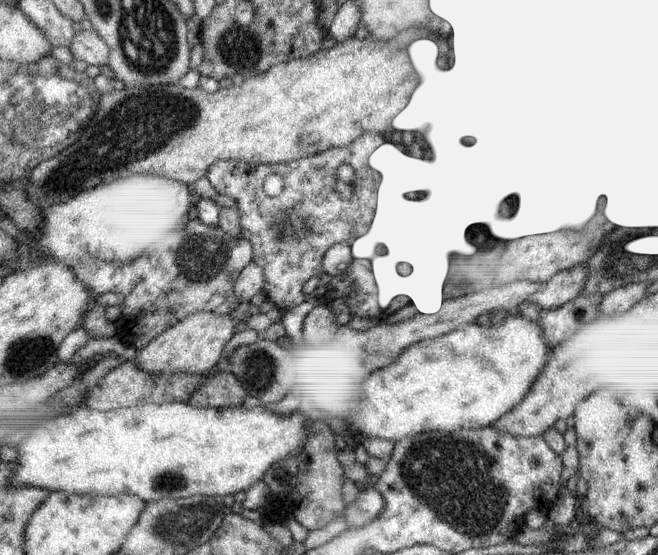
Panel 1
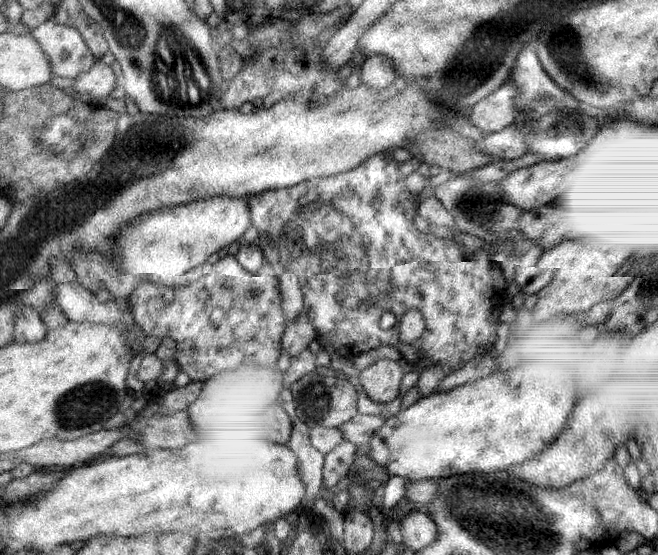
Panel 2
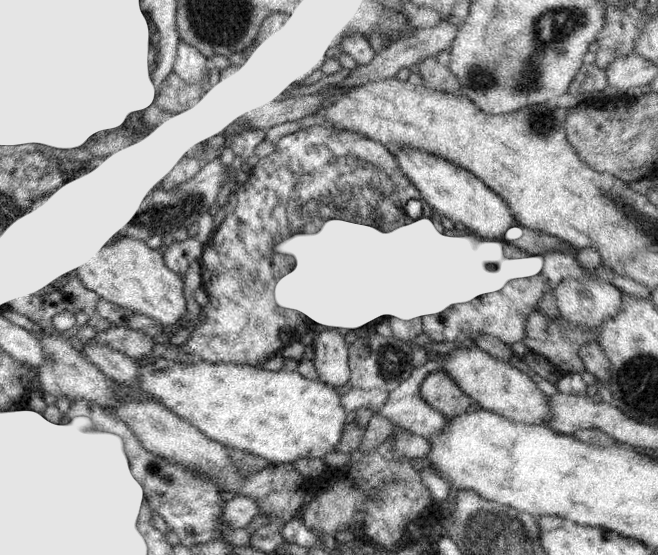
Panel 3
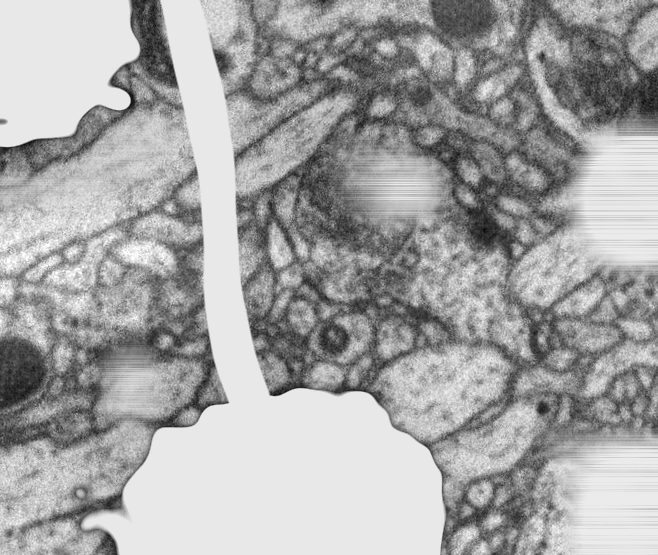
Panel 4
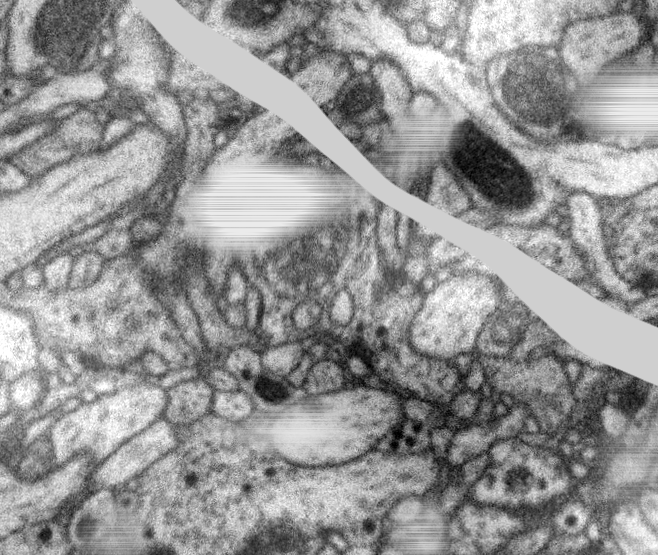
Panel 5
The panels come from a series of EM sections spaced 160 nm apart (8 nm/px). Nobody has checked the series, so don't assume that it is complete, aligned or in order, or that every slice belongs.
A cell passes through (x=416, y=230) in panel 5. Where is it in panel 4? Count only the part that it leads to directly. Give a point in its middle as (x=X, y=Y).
(x=522, y=176)

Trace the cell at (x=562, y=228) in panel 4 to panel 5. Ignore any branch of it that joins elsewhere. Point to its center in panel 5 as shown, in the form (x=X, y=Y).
(x=449, y=323)

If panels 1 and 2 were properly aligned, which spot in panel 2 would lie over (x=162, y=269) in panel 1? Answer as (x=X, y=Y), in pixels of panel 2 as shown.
(x=218, y=304)

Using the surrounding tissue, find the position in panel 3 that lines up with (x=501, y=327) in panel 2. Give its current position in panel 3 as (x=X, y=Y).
(x=209, y=308)

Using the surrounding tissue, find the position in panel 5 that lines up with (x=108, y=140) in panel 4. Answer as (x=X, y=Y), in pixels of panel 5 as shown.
(x=80, y=153)

